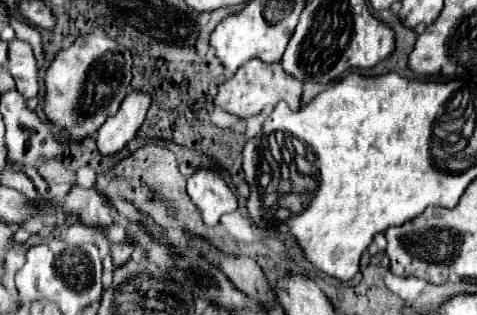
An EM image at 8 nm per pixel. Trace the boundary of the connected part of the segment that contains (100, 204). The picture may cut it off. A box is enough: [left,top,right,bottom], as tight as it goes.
[62,186,114,228]

